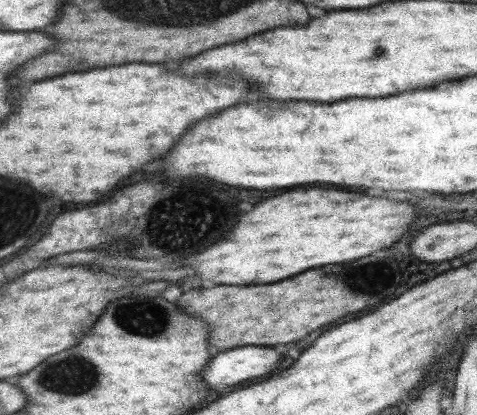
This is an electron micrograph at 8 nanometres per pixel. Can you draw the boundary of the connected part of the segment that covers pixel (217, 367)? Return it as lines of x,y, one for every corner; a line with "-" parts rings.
233,347
221,355
215,355
211,363
207,363
207,367
201,371
201,377
211,389
221,383
237,385
253,377
269,375
279,361
281,355
271,347

